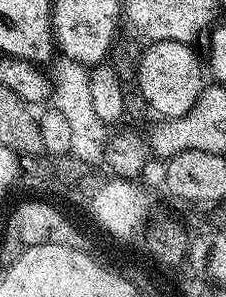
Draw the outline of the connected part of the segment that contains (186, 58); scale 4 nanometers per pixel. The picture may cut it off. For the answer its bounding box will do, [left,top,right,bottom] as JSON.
[136,42,204,119]

